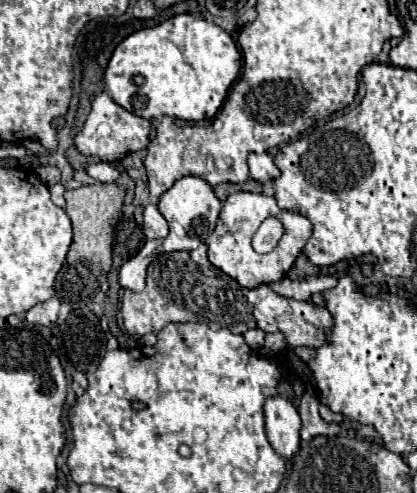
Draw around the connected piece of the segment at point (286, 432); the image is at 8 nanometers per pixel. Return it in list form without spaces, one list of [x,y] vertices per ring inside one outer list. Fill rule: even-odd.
[[[282,396],[268,398],[264,404],[266,436],[282,458],[292,458],[300,446],[300,416],[294,404]]]

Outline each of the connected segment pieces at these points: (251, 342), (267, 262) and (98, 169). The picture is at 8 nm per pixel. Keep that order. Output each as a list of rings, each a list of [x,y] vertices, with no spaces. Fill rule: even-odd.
[[[252,328],[252,330],[248,330],[248,332],[244,334],[248,346],[252,346],[254,350],[258,350],[258,348],[264,346],[264,336],[266,336],[266,332],[260,330],[260,328]]]
[[[236,192],[230,194],[220,210],[216,230],[208,236],[208,260],[220,268],[224,274],[232,276],[240,286],[244,288],[256,288],[260,284],[270,284],[276,280],[282,280],[286,272],[292,268],[294,260],[302,252],[306,240],[312,236],[312,224],[302,214],[292,214],[286,210],[280,210],[276,200],[264,194],[252,194],[252,192]],[[268,216],[278,218],[284,224],[284,236],[276,244],[276,248],[268,254],[258,254],[250,246],[252,234],[258,230],[260,222]]]
[[[104,162],[88,165],[86,172],[100,182],[116,182],[120,178],[120,172]]]

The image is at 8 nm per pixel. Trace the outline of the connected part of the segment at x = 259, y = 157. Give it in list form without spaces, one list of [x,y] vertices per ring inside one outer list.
[[[250,154],[248,166],[250,166],[250,178],[262,184],[280,176],[280,170],[276,168],[272,156],[268,154]]]

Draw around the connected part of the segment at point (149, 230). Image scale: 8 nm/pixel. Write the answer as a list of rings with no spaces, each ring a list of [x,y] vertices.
[[[148,204],[144,208],[144,234],[146,238],[166,238],[168,236],[168,222],[166,218],[160,214],[158,206]]]

